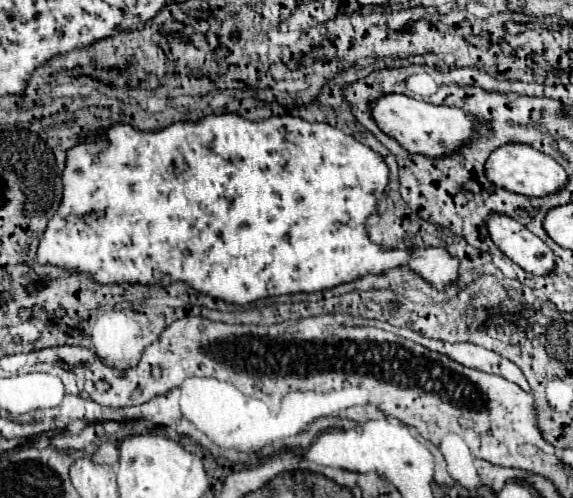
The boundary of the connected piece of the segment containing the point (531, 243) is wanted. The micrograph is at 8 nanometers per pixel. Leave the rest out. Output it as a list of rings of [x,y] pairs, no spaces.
[[[490,214],[486,228],[492,242],[526,272],[542,276],[554,268],[552,250],[514,218],[508,218],[506,214]]]

